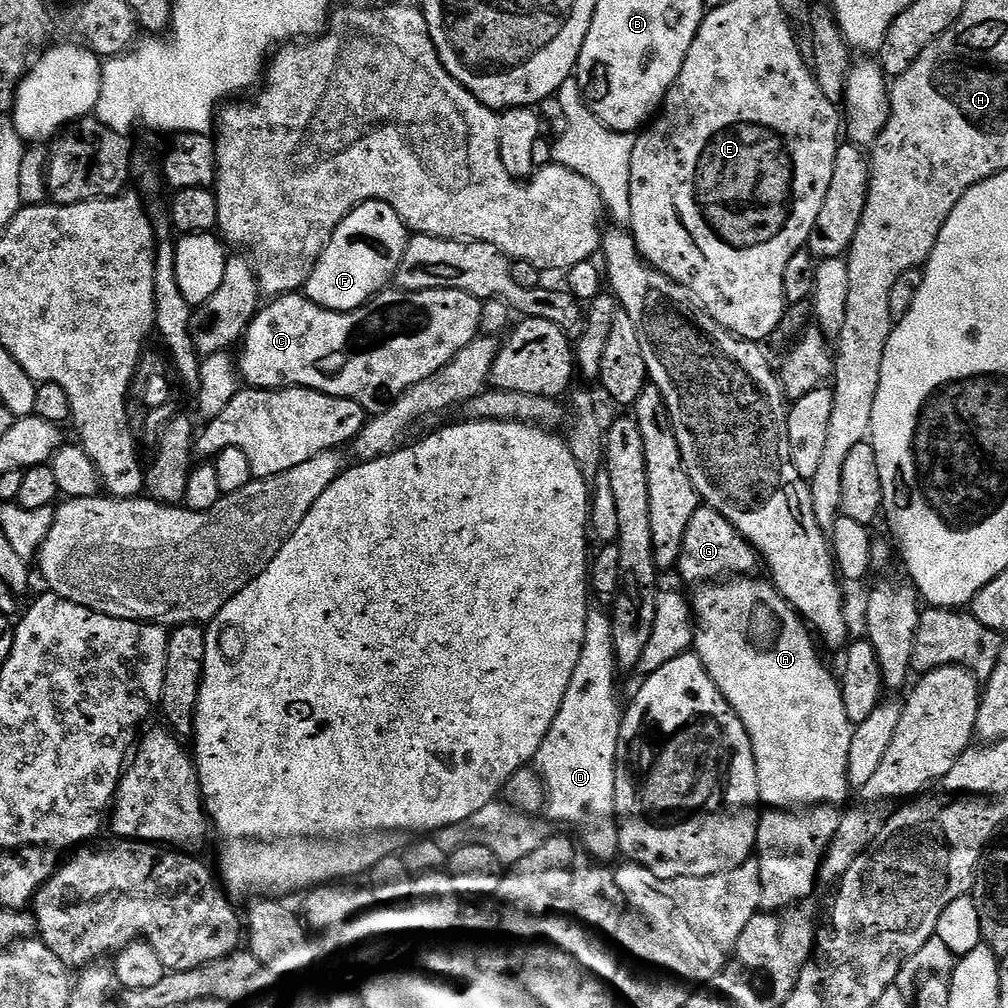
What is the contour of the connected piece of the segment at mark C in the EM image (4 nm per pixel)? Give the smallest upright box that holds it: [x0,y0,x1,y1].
[238,286,485,410]

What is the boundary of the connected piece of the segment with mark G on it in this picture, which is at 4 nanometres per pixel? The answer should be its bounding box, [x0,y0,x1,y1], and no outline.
[678,506,758,586]

